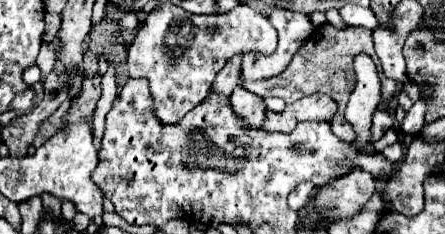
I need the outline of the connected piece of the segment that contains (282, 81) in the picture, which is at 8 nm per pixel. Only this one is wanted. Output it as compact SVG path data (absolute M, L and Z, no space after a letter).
M329 26L327 30L327 38L333 36L333 44L329 46L329 42L323 38L323 34L317 34L317 38L309 38L303 48L299 48L299 52L293 56L291 64L279 74L279 76L271 76L271 78L263 78L263 80L243 80L241 86L247 88L249 92L261 96L261 98L269 98L269 96L277 96L277 98L283 98L287 104L295 102L295 100L301 100L305 94L309 92L325 92L329 94L335 102L337 102L337 114L333 116L333 120L329 122L331 130L335 136L339 136L343 142L349 142L353 140L353 130L351 126L345 122L343 118L343 108L347 104L347 96L351 94L353 90L353 84L355 84L355 76L353 76L353 68L351 68L351 60L355 54L359 52L367 52L377 68L379 68L379 56L375 54L375 48L373 48L373 38L371 38L371 30L363 28L363 26L347 26L347 28L335 28L335 26Z

